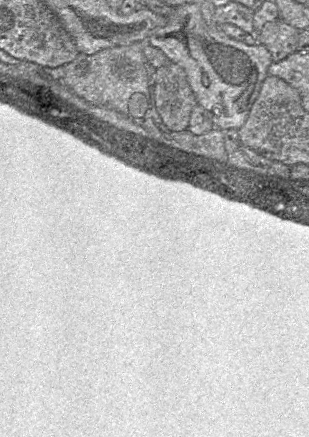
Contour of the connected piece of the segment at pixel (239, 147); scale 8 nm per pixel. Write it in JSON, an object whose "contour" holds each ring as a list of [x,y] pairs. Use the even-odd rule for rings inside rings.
{"contour":[[[235,128],[224,130],[227,162],[261,173],[289,177],[291,165],[265,157],[242,144],[239,131]]]}

